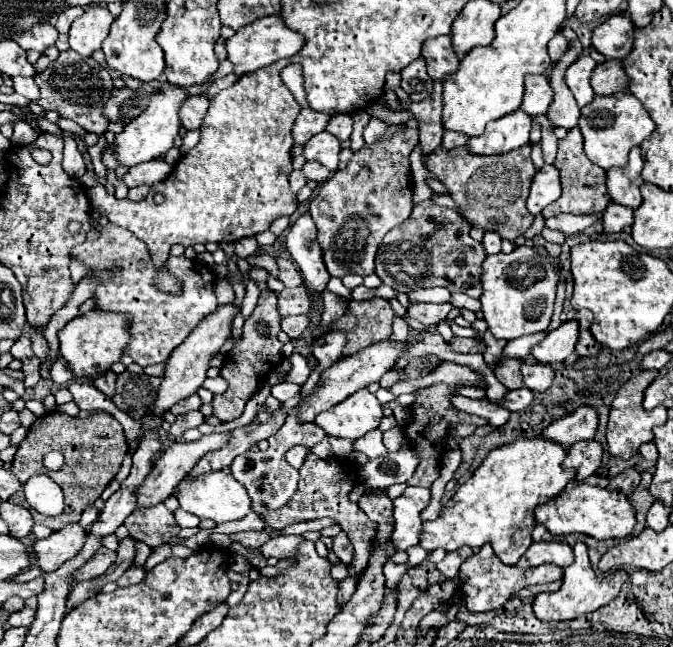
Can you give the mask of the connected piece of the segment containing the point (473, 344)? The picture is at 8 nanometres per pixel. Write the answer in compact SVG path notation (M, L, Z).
M453 336L447 346L457 352L457 354L483 354L485 352L485 342L479 338L461 338L461 336Z

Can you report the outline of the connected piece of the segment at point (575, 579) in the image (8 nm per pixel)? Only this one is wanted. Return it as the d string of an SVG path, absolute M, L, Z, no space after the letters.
M577 542L573 546L573 552L575 552L575 562L565 568L563 584L559 580L549 584L531 586L517 593L518 597L535 597L533 610L535 610L535 616L539 620L543 620L543 622L551 622L551 620L571 620L571 618L579 618L583 614L589 614L589 612L593 612L593 610L609 604L619 594L619 590L621 590L621 584L623 582L615 582L613 580L615 574L613 576L597 576L593 572L593 568L589 564L589 556L587 556L587 546L583 542Z

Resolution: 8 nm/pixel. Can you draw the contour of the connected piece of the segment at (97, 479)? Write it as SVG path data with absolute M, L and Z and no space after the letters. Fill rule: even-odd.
M49 412L33 422L25 440L17 448L15 460L11 464L11 472L19 478L19 482L27 482L35 474L45 474L53 478L65 492L65 510L61 516L43 516L37 510L33 512L33 520L37 524L49 526L51 530L59 530L65 524L79 522L81 512L87 504L93 504L105 486L115 478L121 462L127 454L127 440L123 426L107 412L97 412L89 418L69 416L65 412ZM51 450L61 450L65 454L65 466L57 472L47 470L43 466L43 456Z

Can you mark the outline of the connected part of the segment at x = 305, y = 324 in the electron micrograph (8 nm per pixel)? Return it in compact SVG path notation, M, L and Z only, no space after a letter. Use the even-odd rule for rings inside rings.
M287 316L281 320L281 330L285 330L291 340L299 340L303 332L309 330L309 326L311 326L309 316Z

